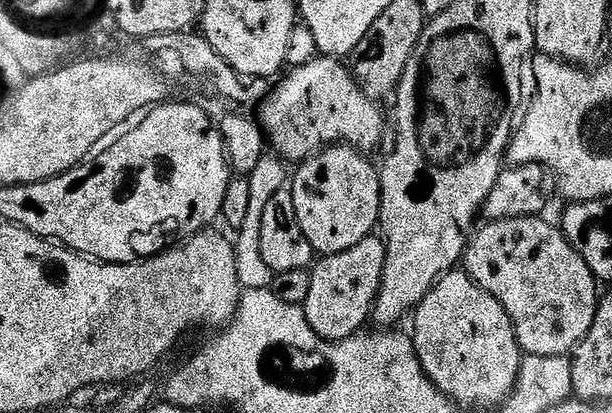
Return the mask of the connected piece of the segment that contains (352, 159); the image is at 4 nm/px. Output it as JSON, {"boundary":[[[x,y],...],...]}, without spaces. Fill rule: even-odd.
{"boundary":[[[336,144],[323,148],[297,165],[298,173],[292,176],[296,218],[300,218],[300,230],[304,230],[304,238],[312,242],[315,253],[331,256],[340,250],[348,250],[348,246],[356,246],[356,242],[371,235],[379,227],[382,182],[379,169],[370,165],[370,159],[369,155],[348,144]]]}

